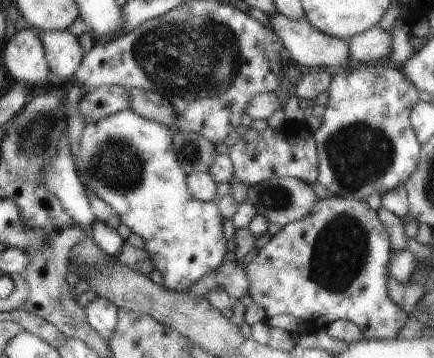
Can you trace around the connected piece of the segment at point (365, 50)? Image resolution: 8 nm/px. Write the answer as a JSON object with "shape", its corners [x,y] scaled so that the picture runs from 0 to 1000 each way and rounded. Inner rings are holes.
{"shape":[[[855,73],[829,95],[811,98],[800,109],[806,165],[839,179],[885,170],[903,123],[899,92],[873,73]]]}

